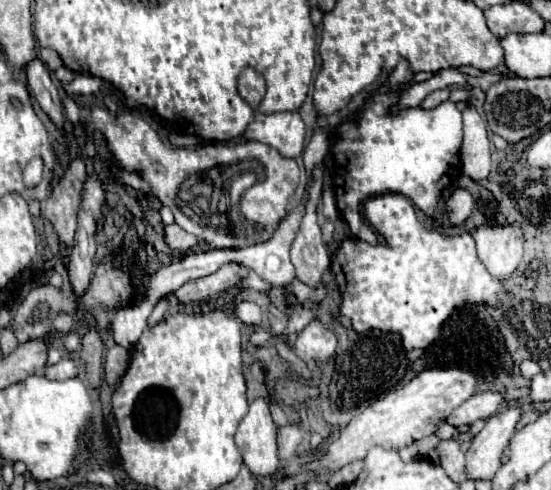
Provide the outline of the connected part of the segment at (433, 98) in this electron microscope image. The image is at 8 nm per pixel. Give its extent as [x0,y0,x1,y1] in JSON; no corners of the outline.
[420,89,448,109]

